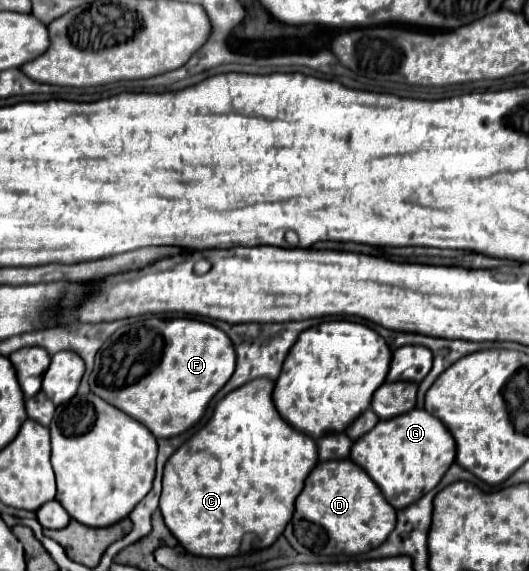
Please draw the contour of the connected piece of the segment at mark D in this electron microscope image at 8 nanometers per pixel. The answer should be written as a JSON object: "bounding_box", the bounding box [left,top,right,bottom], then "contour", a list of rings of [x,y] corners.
{"bounding_box":[285,459,395,555],"contour":[[[351,459],[339,461],[319,461],[315,469],[305,479],[305,487],[295,503],[295,515],[291,525],[285,529],[285,539],[297,553],[315,553],[315,555],[339,555],[339,553],[365,553],[373,547],[379,547],[395,527],[395,509],[389,507],[379,487],[353,463]]]}

